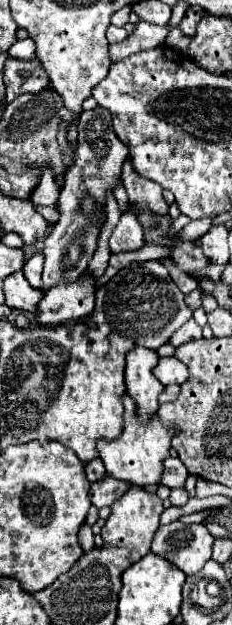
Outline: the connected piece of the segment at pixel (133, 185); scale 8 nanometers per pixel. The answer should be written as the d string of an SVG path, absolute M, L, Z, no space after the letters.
M128 162L122 168L122 182L134 212L152 212L156 216L168 214L168 204L162 198L162 186L148 182L148 178L140 178L140 174L132 174L132 166L128 166Z

